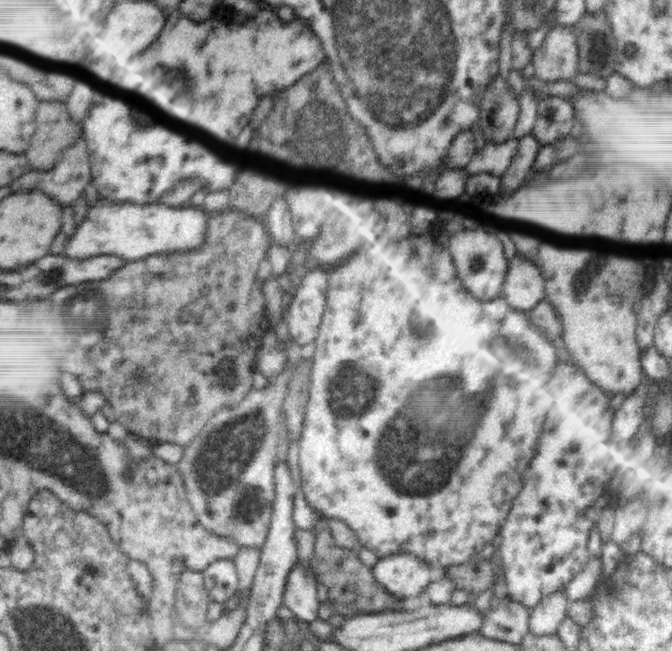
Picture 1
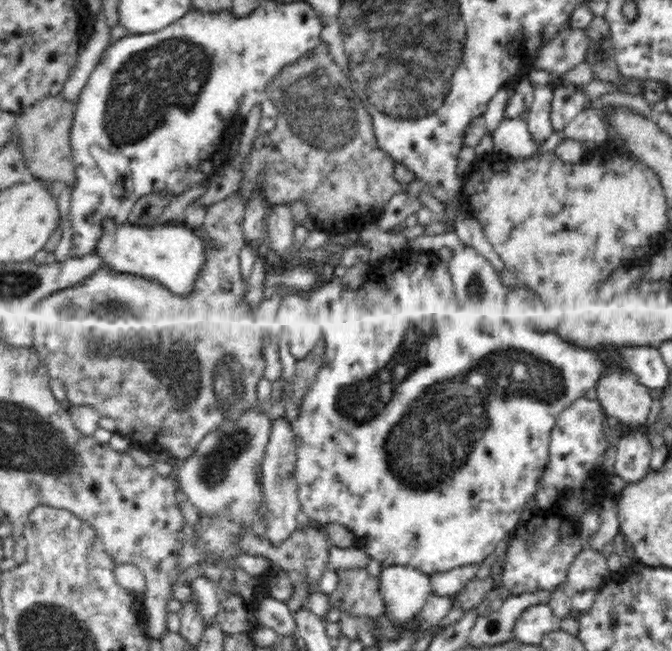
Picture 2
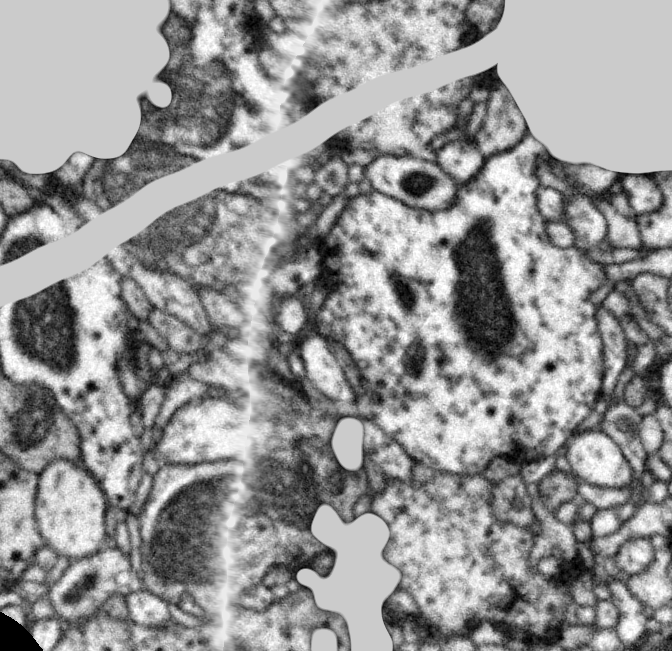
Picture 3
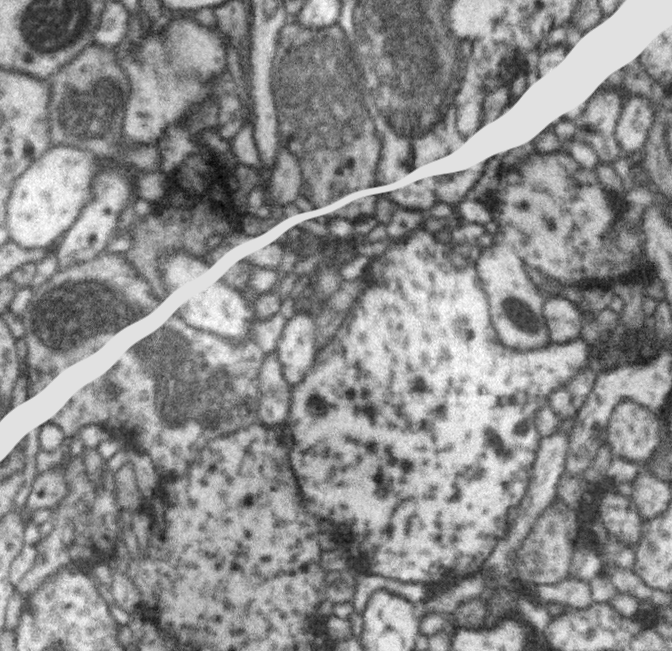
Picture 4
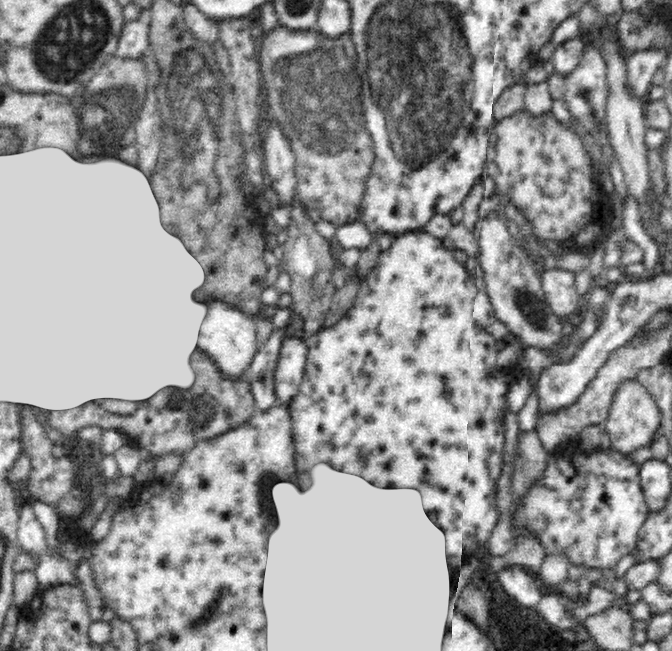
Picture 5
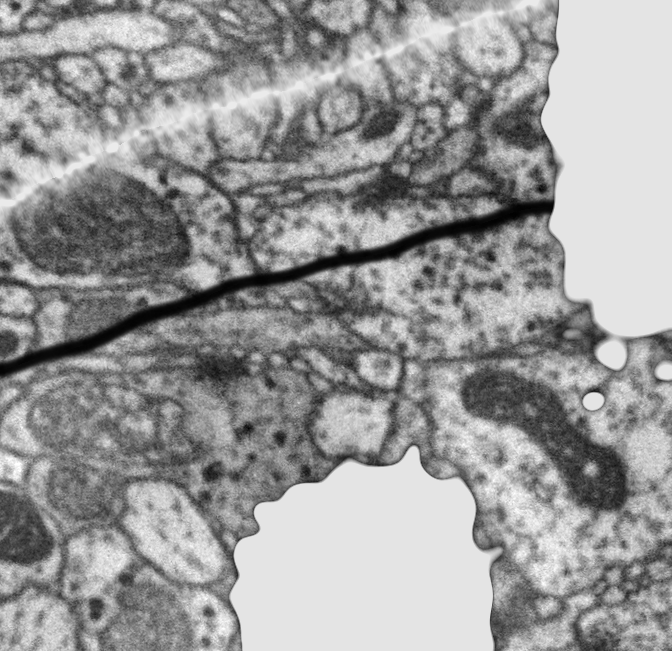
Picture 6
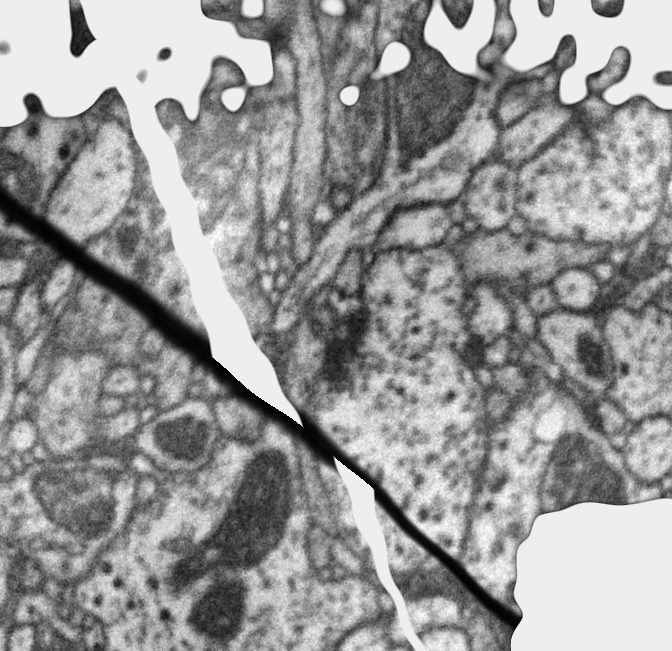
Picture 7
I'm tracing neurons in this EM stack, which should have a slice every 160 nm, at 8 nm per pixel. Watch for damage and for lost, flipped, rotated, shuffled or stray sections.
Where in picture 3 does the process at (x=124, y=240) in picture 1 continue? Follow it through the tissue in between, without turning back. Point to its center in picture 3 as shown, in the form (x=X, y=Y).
(x=217, y=429)

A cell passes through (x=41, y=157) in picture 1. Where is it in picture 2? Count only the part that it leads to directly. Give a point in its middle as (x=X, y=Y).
(x=46, y=127)

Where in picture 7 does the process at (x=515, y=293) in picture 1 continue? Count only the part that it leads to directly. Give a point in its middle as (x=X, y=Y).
(x=577, y=289)

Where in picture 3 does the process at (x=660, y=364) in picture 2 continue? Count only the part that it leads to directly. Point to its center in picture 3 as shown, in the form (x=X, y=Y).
(x=533, y=385)

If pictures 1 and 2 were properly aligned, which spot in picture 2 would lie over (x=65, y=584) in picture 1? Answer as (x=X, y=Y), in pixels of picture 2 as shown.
(x=66, y=584)

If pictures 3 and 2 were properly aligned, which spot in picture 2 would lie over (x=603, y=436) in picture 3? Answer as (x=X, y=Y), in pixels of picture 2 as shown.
(x=422, y=601)

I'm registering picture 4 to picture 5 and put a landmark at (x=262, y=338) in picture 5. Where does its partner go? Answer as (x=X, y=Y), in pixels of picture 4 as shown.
(x=266, y=331)

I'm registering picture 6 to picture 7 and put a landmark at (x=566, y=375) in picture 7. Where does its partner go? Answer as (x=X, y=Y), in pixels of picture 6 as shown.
(x=421, y=134)

